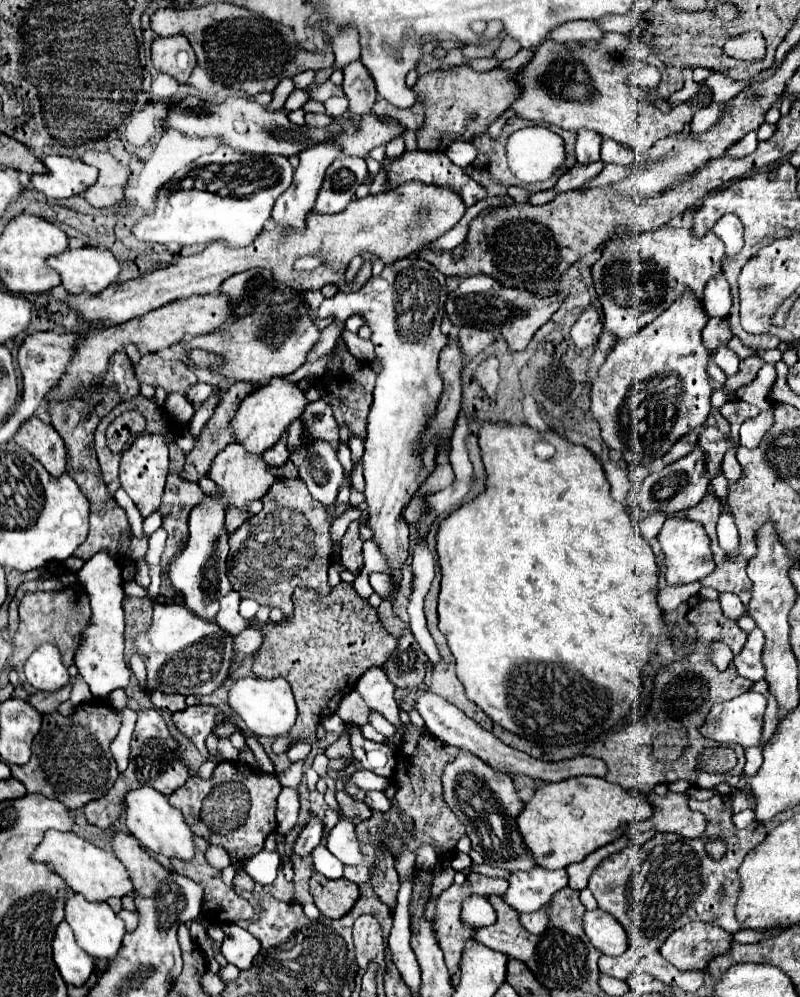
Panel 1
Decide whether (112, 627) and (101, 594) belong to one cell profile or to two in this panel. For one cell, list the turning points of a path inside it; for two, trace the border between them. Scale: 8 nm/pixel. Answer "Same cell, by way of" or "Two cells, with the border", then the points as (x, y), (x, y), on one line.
Same cell, by way of (109, 611)

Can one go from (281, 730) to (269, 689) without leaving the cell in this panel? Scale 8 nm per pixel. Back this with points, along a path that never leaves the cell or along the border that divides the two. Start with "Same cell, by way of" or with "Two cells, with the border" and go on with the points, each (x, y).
Same cell, by way of (266, 710)

